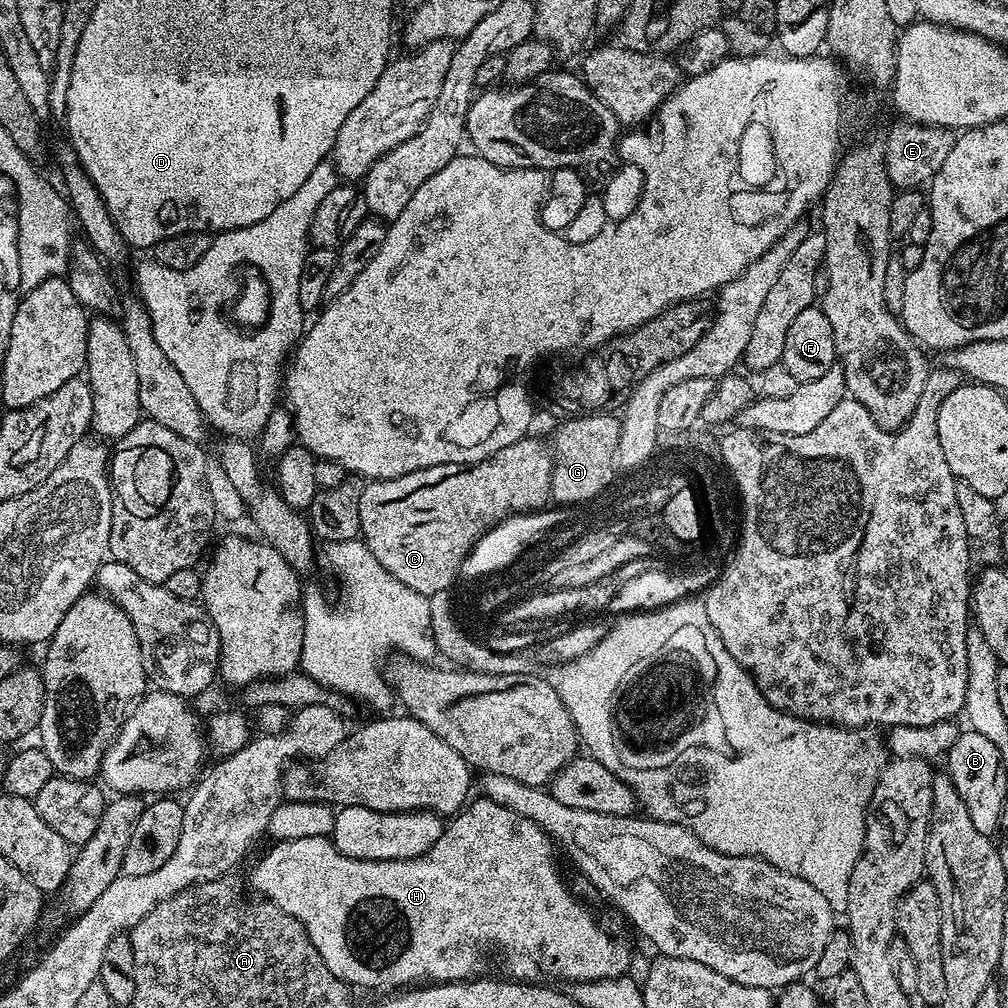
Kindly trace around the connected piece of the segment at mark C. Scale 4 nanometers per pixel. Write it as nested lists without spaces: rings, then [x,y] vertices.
[[[525,438],[506,446],[495,452],[487,460],[479,460],[477,464],[447,464],[446,466],[430,466],[426,470],[414,470],[410,474],[402,474],[398,478],[389,480],[368,480],[362,490],[362,502],[358,502],[358,518],[360,519],[360,536],[371,553],[382,562],[382,566],[394,574],[399,581],[406,583],[419,594],[434,596],[436,590],[441,590],[454,582],[453,575],[462,566],[468,552],[474,547],[480,538],[496,524],[501,523],[513,514],[534,512],[544,508],[547,495],[552,491],[552,454],[547,443],[540,440]]]

